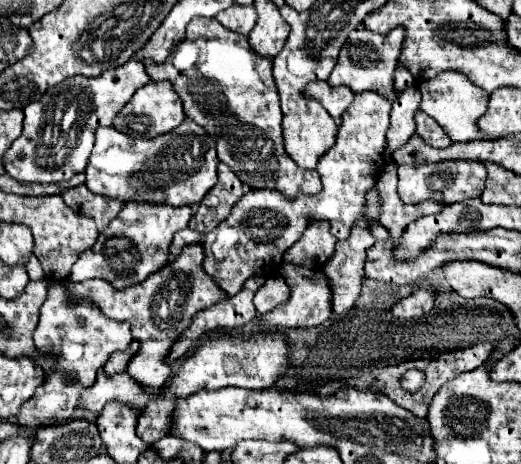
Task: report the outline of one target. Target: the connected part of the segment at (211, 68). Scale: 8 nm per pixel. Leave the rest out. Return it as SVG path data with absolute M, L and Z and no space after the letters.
M198 16L186 26L184 40L164 62L142 62L152 80L166 78L174 84L184 102L186 116L216 138L218 158L228 164L246 186L274 188L288 198L318 194L322 188L318 172L300 168L284 150L278 92L274 84L266 86L264 82L264 78L272 78L272 60L252 52L246 40L248 38L224 28L216 18Z

